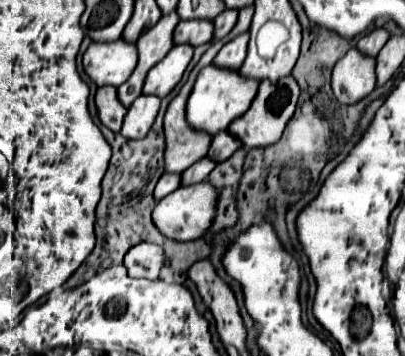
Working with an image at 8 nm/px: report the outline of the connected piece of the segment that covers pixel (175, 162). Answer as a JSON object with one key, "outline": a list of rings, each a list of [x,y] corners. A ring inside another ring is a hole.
{"outline":[[[181,87],[165,113],[165,171],[183,173],[195,161],[203,159],[211,145],[211,135],[193,129],[185,119],[185,105],[191,87]]]}

